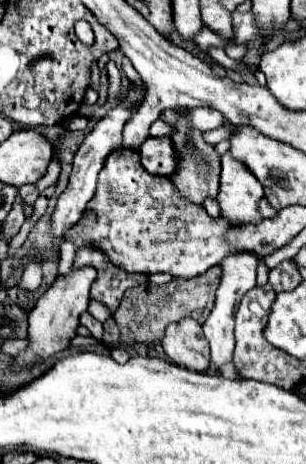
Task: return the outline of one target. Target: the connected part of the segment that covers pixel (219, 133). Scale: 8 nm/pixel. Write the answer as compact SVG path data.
M219 127L214 130L209 130L203 133L203 138L206 142L216 145L222 140L227 140L232 135L232 129Z

